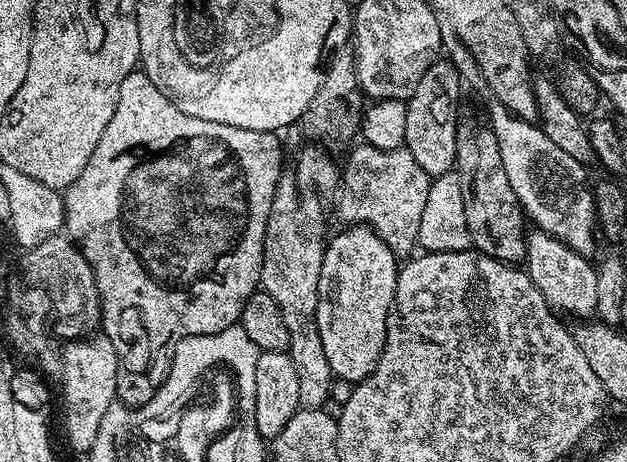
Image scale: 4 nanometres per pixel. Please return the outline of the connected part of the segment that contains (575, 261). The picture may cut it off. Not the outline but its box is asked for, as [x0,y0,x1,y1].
[525,229,597,318]

